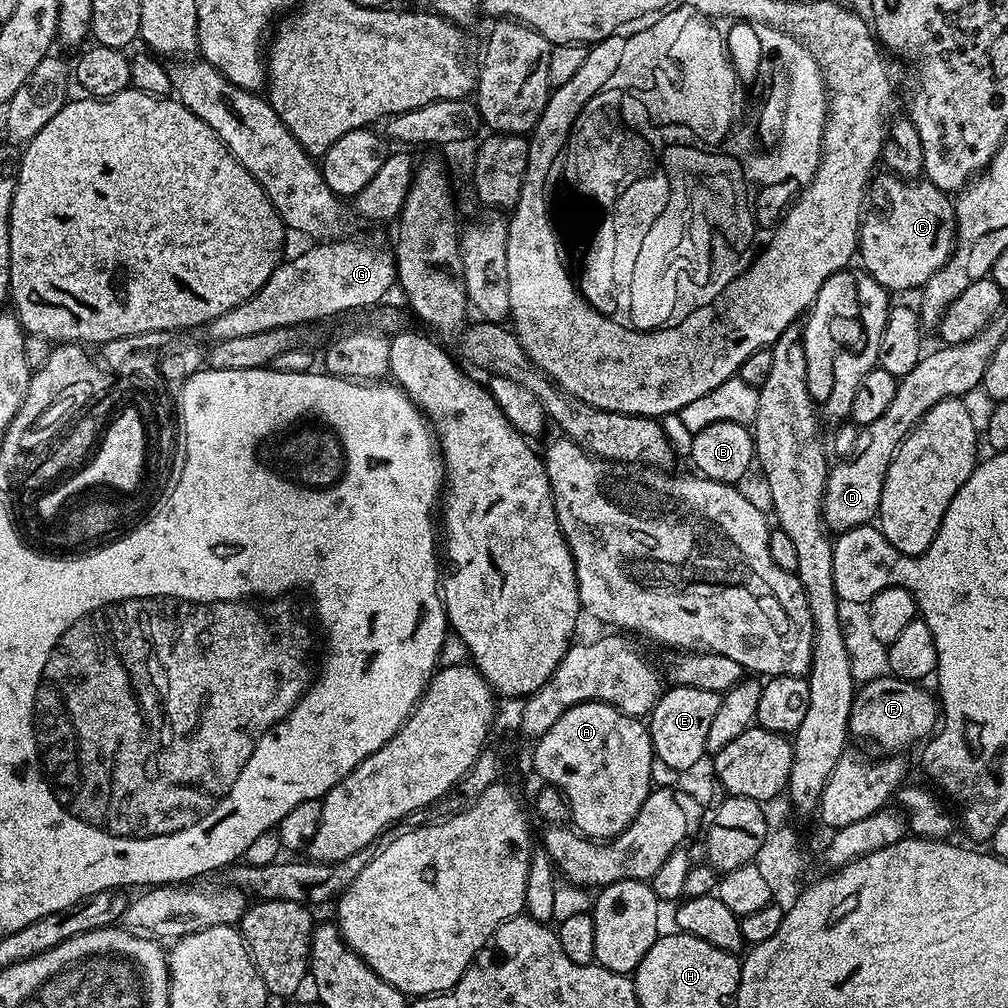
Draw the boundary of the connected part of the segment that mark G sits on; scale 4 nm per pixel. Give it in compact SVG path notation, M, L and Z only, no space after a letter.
M344 239L317 243L320 244L317 248L308 248L301 256L296 256L293 260L285 259L277 264L258 294L246 298L246 302L234 306L234 310L226 310L226 314L218 314L218 318L209 322L206 326L209 341L246 338L246 334L262 334L262 330L309 326L314 320L324 320L327 316L340 316L343 312L356 312L359 308L375 309L381 303L379 300L397 283L393 249L383 248L376 240Z

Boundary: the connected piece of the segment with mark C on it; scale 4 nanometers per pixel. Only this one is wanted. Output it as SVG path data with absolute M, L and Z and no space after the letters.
M895 174L877 175L871 181L870 191L867 193L867 208L860 221L860 243L858 245L858 260L864 263L863 271L874 278L874 282L878 282L882 287L887 288L889 293L904 292L907 288L923 289L926 281L930 278L930 274L934 274L947 260L952 256L952 250L956 246L956 210L953 201L950 199L949 193L943 192L938 186L927 182L909 182Z

